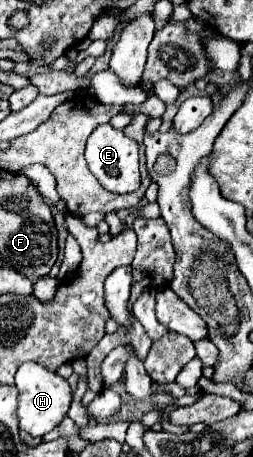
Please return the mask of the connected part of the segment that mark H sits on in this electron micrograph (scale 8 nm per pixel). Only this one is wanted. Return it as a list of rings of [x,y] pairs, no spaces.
[[[26,362],[18,368],[16,388],[20,392],[20,398],[18,398],[20,428],[26,430],[30,436],[44,436],[46,432],[56,428],[62,422],[62,418],[66,416],[72,396],[74,396],[66,378],[62,378],[58,372],[46,370],[44,366],[34,364],[34,362]]]

